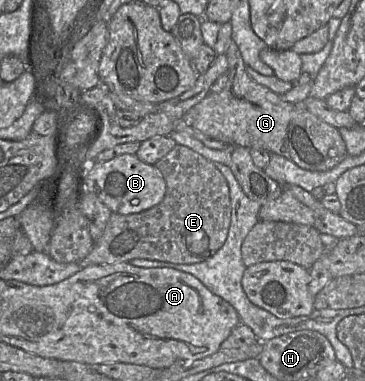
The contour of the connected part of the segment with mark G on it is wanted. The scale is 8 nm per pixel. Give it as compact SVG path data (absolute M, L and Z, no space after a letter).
M231 43L225 54L228 59L228 82L220 92L208 93L184 114L183 120L189 126L208 137L221 140L229 145L243 146L249 149L261 148L270 153L279 154L300 168L310 171L330 170L348 156L346 144L338 128L312 114L303 102L284 101L279 94L258 84L250 77L236 43Z

